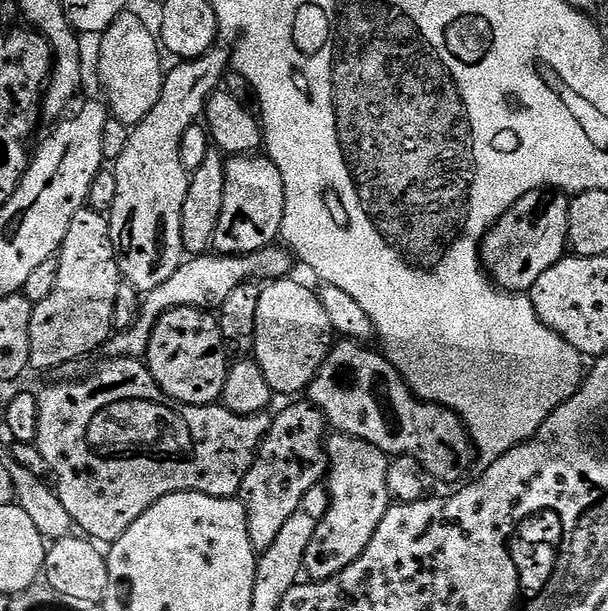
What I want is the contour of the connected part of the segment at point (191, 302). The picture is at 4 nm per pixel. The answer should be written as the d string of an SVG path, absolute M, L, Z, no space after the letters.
M269 246L262 250L254 250L250 254L242 254L241 256L221 256L219 254L196 254L191 258L185 259L178 266L178 270L174 274L170 274L170 278L166 278L166 282L162 282L162 286L154 286L154 290L150 290L143 297L142 307L136 321L124 332L116 332L108 337L106 352L109 357L130 358L131 360L141 359L147 353L148 343L150 342L150 334L154 330L154 326L158 322L158 318L162 318L162 314L166 314L175 308L203 308L205 310L219 310L222 302L226 302L226 298L230 295L230 290L238 290L238 286L243 284L251 284L253 282L271 282L274 280L285 279L289 275L288 272L294 265L294 257L287 247Z

